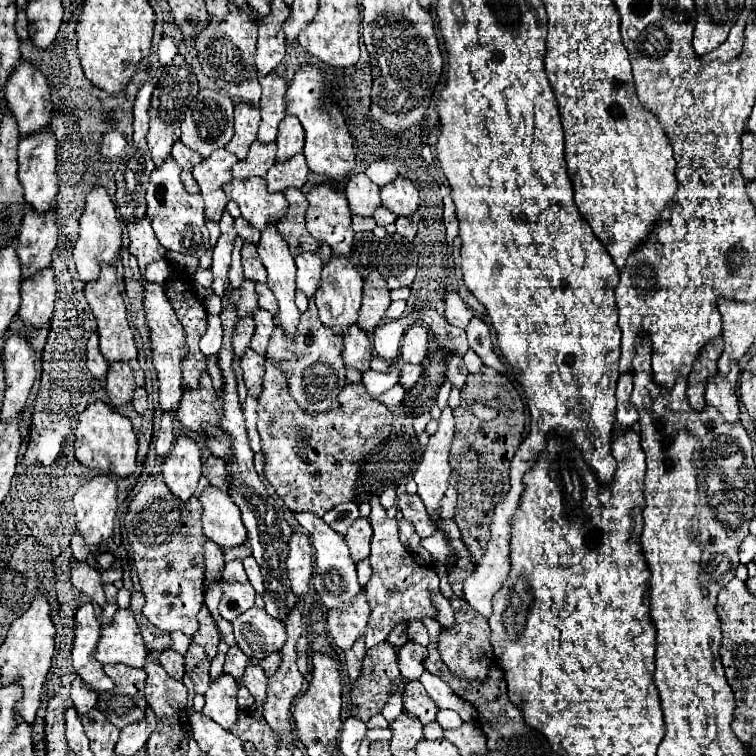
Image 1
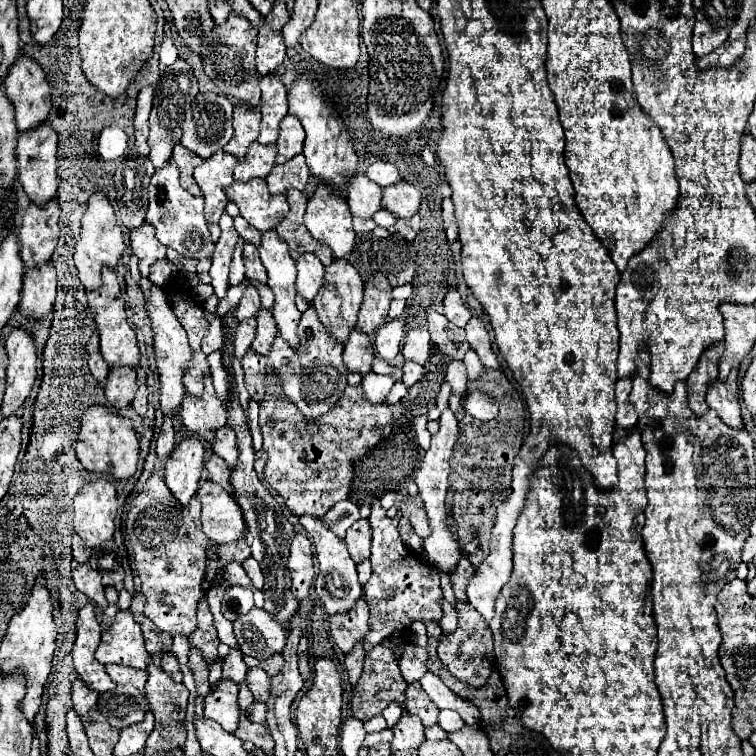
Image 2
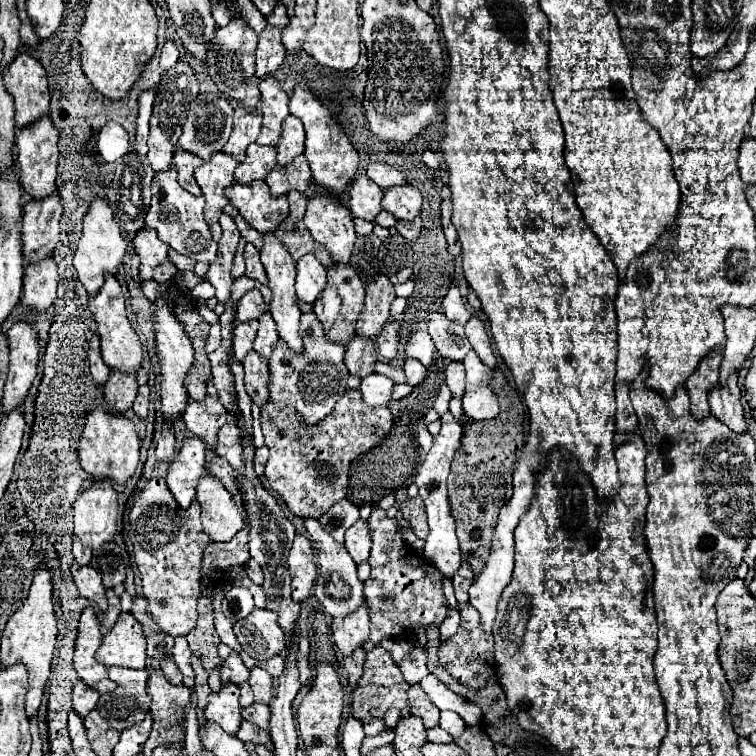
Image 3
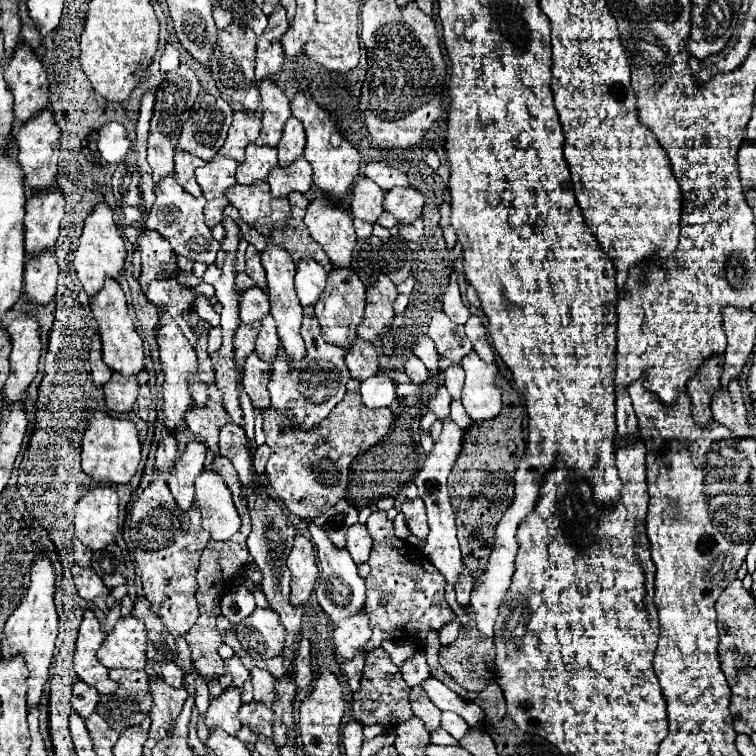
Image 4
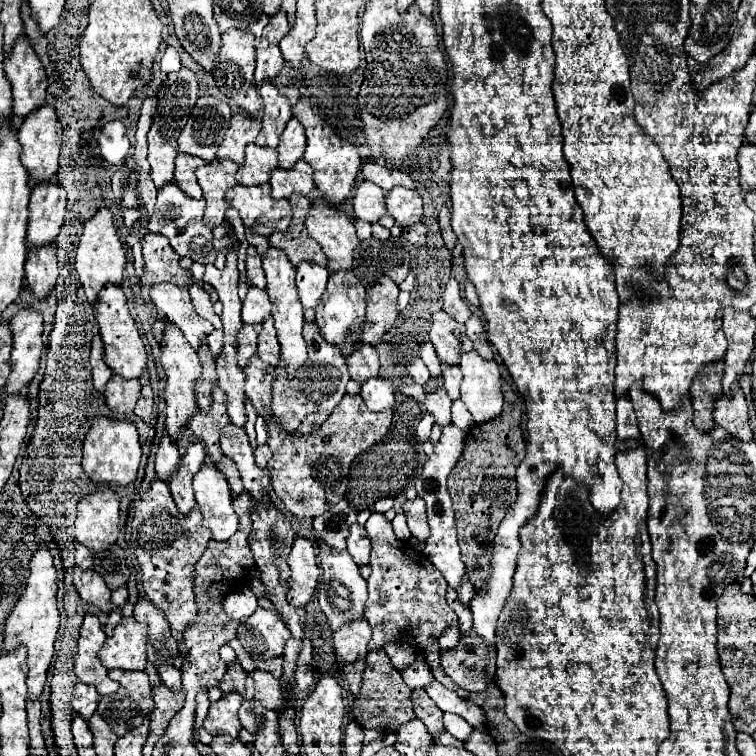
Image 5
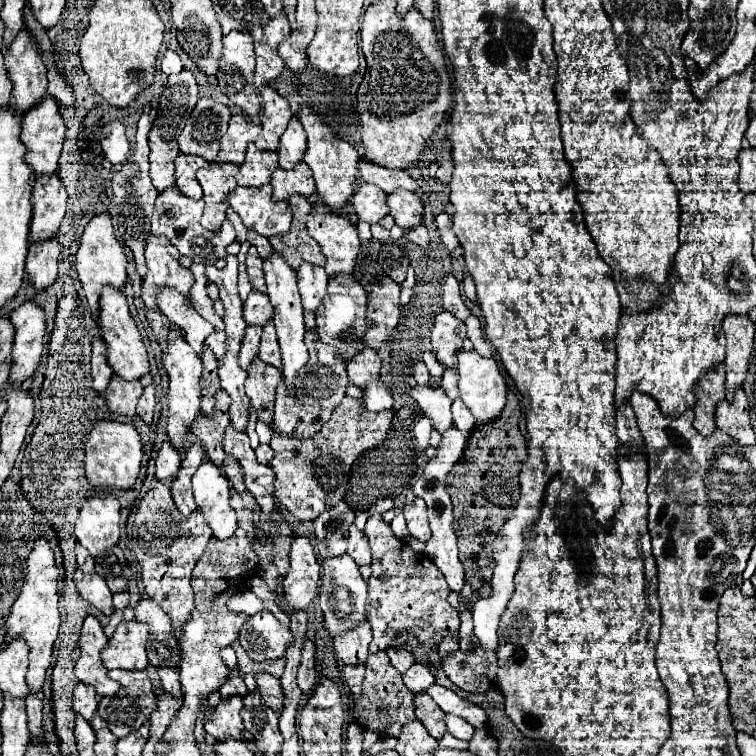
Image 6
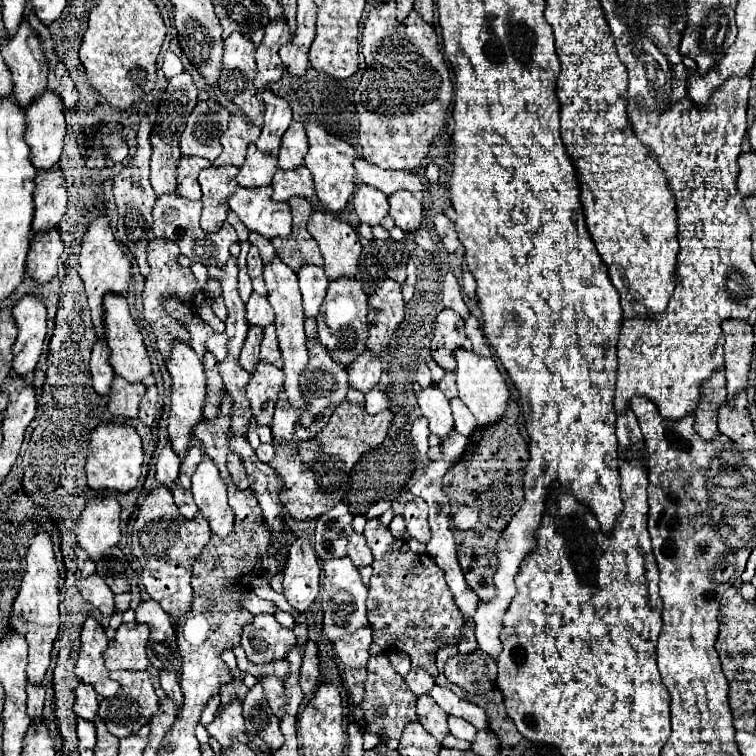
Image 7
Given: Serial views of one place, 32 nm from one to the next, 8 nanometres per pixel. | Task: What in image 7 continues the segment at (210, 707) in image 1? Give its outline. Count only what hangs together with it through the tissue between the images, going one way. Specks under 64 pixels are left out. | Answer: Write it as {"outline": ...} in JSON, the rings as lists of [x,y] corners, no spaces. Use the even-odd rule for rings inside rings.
{"outline":[[[232,700],[226,704],[220,714],[206,726],[208,734],[214,736],[220,746],[228,746],[232,740],[248,742],[248,736],[244,732],[244,718],[242,718],[242,702]]]}

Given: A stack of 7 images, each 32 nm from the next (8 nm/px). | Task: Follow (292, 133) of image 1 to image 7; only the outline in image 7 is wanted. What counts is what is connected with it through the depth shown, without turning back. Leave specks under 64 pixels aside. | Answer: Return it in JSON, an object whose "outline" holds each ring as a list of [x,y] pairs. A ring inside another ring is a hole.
{"outline":[[[294,120],[288,126],[288,132],[284,132],[284,136],[282,136],[278,166],[282,170],[298,168],[304,162],[306,152],[308,152],[308,140],[306,140],[306,132],[304,132],[304,124]]]}

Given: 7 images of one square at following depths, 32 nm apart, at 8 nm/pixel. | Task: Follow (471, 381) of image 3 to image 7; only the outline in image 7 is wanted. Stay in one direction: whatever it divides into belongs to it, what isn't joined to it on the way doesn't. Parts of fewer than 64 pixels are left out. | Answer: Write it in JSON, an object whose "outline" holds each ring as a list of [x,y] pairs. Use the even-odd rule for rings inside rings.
{"outline":[[[460,350],[460,352],[456,352],[456,362],[458,362],[458,368],[456,368],[458,380],[456,380],[456,384],[458,384],[460,400],[470,408],[476,422],[480,426],[488,426],[488,424],[494,424],[496,420],[500,420],[500,416],[506,410],[506,402],[508,402],[510,392],[508,392],[508,386],[506,386],[502,374],[496,368],[494,358],[482,358],[474,352]]]}

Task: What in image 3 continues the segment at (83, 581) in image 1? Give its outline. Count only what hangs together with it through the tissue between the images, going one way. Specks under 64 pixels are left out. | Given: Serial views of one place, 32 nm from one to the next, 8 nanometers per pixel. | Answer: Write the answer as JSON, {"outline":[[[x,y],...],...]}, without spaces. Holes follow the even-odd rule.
{"outline":[[[80,566],[80,568],[76,568],[72,578],[74,578],[74,584],[80,590],[80,594],[84,598],[92,600],[102,612],[106,612],[108,600],[106,600],[106,588],[102,586],[100,574],[90,566]]]}

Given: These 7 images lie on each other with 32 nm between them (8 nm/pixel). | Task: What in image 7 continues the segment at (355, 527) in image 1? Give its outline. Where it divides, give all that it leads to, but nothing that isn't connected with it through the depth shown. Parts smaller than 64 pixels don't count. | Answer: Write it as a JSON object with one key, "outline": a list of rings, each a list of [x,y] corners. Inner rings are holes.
{"outline":[[[352,528],[348,530],[348,556],[352,558],[352,562],[358,568],[372,564],[372,554],[370,554],[370,548],[368,548],[364,536],[356,534]]]}

